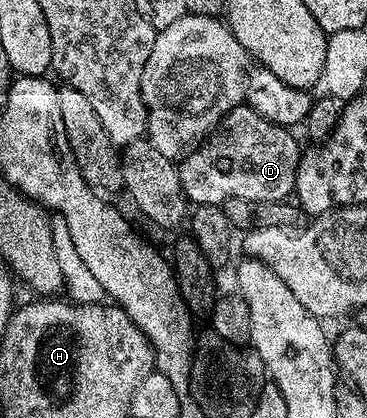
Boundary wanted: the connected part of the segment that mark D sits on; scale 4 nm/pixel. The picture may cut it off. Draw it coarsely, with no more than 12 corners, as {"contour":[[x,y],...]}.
{"contour":[[234,106],[179,162],[193,206],[289,200],[302,145]]}

